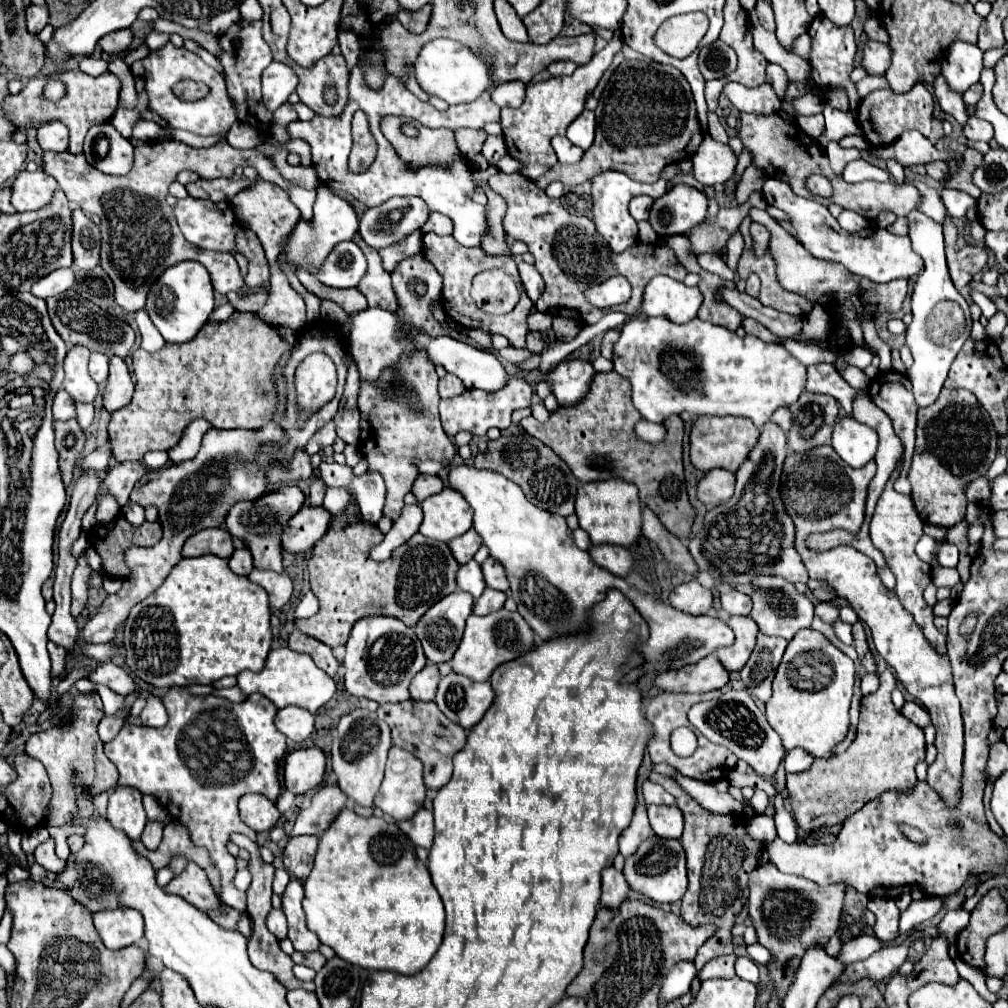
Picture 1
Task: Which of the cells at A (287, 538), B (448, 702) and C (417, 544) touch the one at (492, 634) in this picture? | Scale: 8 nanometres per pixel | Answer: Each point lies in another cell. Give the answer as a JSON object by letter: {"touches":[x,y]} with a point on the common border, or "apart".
{"A":"apart","B":{"touches":[468,677]},"C":"apart"}

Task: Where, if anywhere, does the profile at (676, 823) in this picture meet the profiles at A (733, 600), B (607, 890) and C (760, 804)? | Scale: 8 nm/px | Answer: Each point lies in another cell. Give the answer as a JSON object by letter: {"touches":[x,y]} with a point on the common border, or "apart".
{"A":"apart","B":"apart","C":"apart"}

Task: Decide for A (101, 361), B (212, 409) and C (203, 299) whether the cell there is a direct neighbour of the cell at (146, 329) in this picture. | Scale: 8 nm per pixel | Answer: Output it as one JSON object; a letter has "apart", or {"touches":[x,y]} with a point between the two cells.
{"A":"apart","B":{"touches":[151,351]},"C":{"touches":[154,325]}}

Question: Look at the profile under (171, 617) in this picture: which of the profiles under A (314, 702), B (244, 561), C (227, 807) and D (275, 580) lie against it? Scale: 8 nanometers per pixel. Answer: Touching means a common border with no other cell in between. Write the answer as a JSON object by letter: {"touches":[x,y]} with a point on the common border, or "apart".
{"A":{"touches":[253,670]},"B":{"touches":[234,572]},"C":{"touches":[178,685]},"D":{"touches":[264,590]}}

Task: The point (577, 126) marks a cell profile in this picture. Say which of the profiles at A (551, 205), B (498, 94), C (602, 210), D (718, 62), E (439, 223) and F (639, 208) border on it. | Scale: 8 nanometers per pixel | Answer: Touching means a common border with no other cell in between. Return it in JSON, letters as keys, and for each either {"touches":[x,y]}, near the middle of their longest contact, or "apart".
{"A":"apart","B":"apart","C":"apart","D":"apart","E":"apart","F":"apart"}

